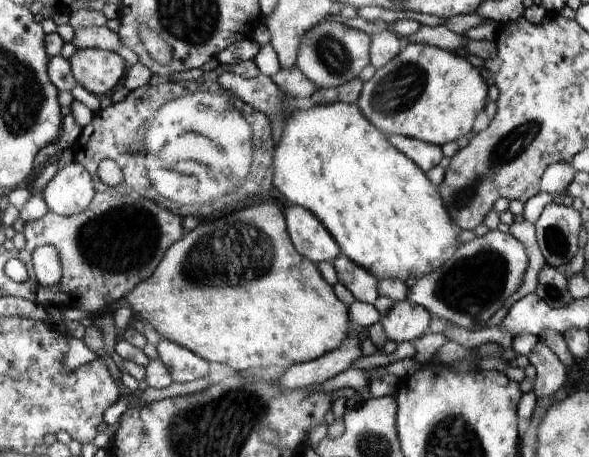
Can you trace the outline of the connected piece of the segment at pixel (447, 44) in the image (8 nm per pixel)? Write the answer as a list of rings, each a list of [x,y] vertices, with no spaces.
[[[421,26],[419,31],[412,31],[405,41],[408,43],[425,43],[449,52],[467,47],[467,39],[463,35],[457,35],[444,26]]]

